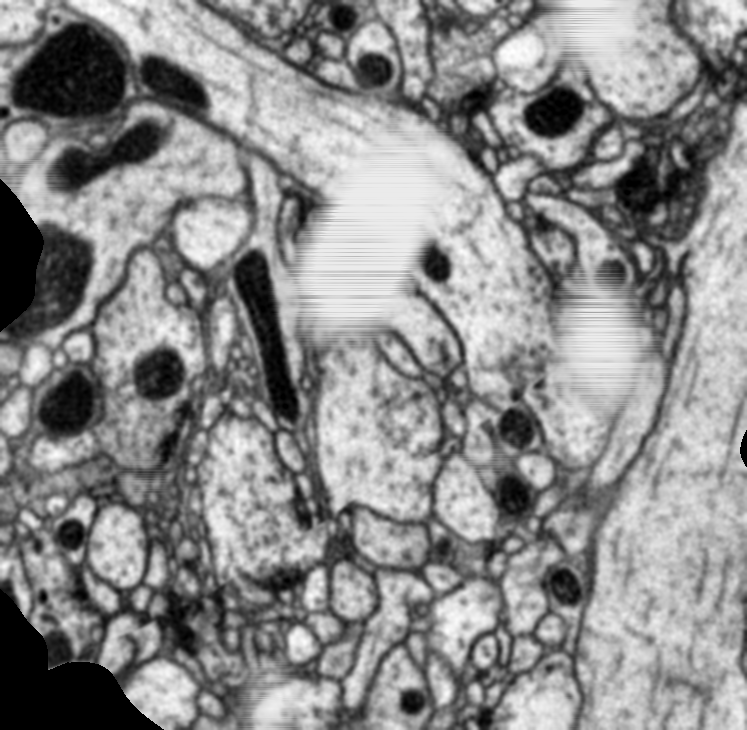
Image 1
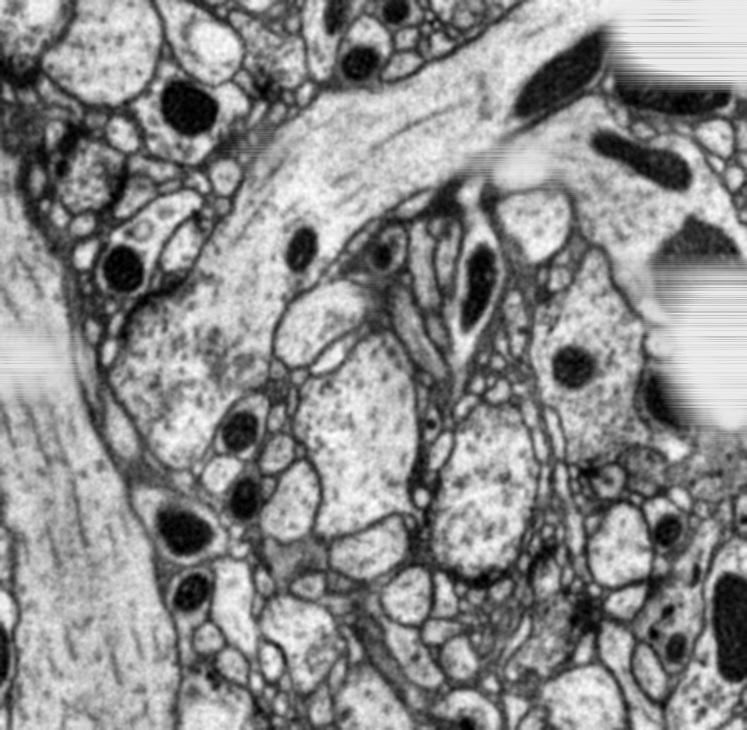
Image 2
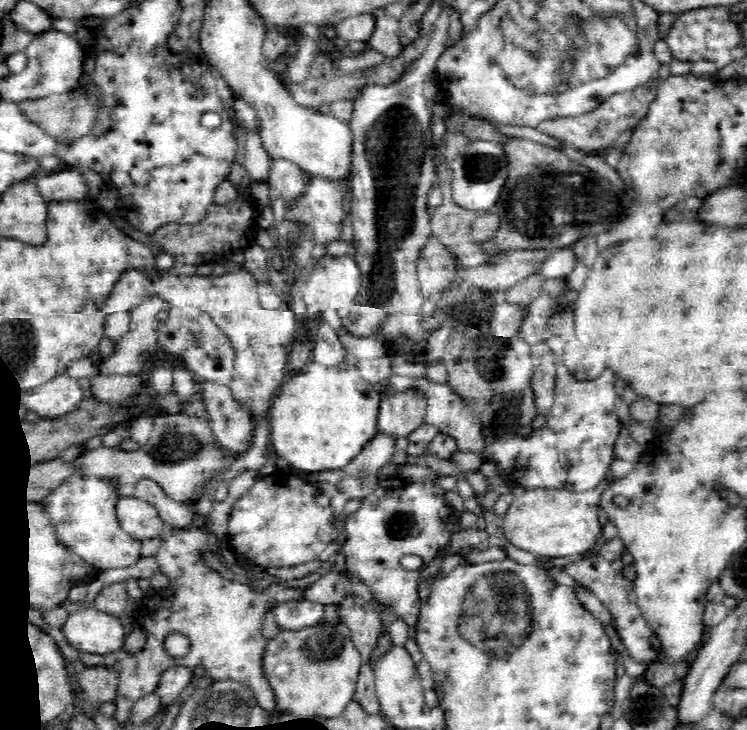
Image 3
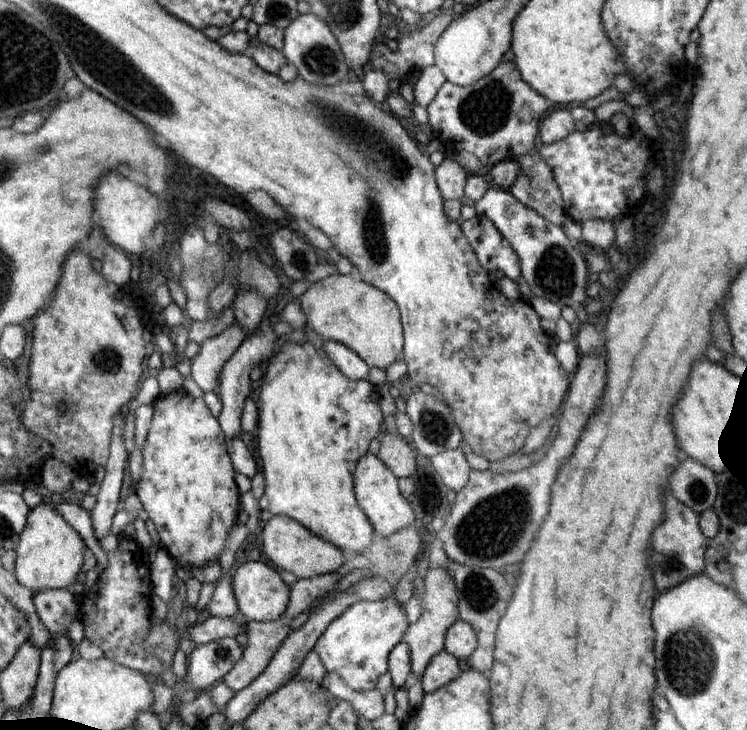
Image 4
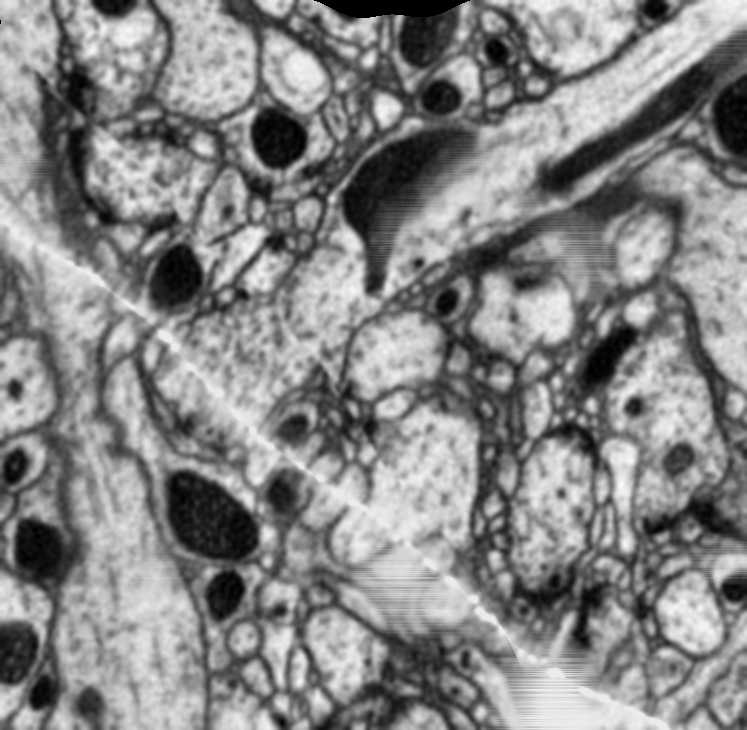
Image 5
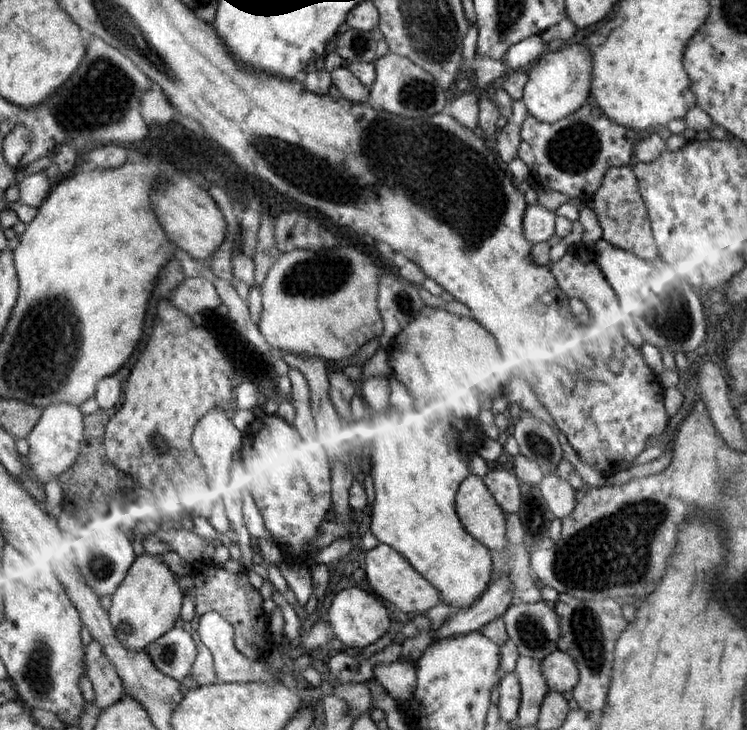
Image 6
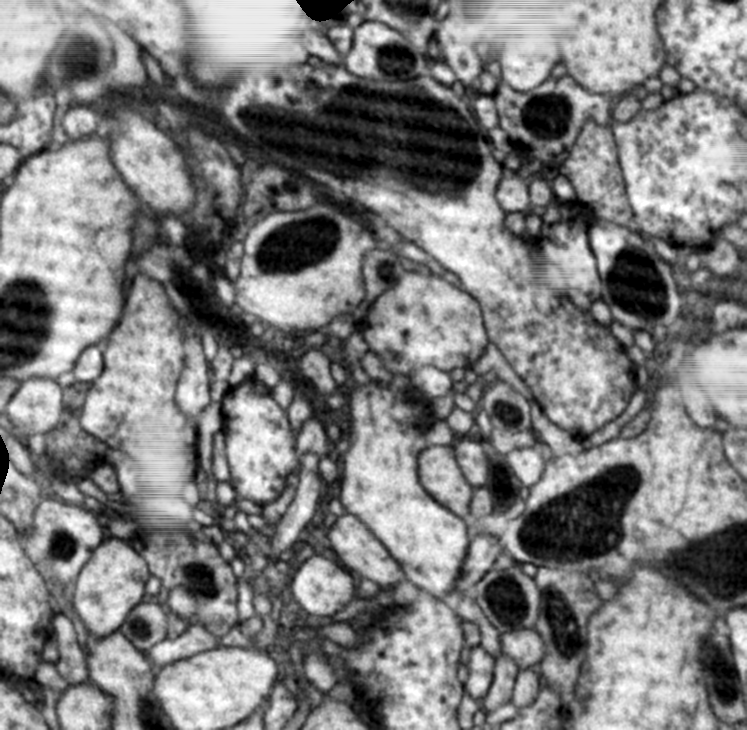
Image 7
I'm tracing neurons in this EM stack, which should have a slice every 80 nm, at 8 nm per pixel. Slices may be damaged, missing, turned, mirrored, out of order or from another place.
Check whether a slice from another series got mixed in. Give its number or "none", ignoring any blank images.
3

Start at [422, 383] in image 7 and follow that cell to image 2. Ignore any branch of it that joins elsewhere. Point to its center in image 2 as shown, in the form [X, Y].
[330, 358]

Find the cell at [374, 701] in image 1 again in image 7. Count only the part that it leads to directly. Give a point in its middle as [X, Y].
[333, 728]

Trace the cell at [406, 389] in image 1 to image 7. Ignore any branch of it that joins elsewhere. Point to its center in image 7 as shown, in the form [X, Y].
[381, 484]

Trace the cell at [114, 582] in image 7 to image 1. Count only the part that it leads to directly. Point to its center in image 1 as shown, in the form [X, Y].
[118, 550]

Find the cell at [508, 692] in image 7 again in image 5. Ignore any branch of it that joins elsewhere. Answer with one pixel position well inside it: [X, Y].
[273, 650]

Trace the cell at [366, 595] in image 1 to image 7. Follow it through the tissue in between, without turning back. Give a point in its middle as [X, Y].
[323, 589]

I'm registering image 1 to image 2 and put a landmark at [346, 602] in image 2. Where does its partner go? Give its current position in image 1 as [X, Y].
[410, 595]

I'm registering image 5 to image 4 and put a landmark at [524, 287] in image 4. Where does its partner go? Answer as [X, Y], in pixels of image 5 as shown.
[210, 291]

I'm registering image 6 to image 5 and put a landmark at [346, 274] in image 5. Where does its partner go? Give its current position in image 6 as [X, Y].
[500, 277]

